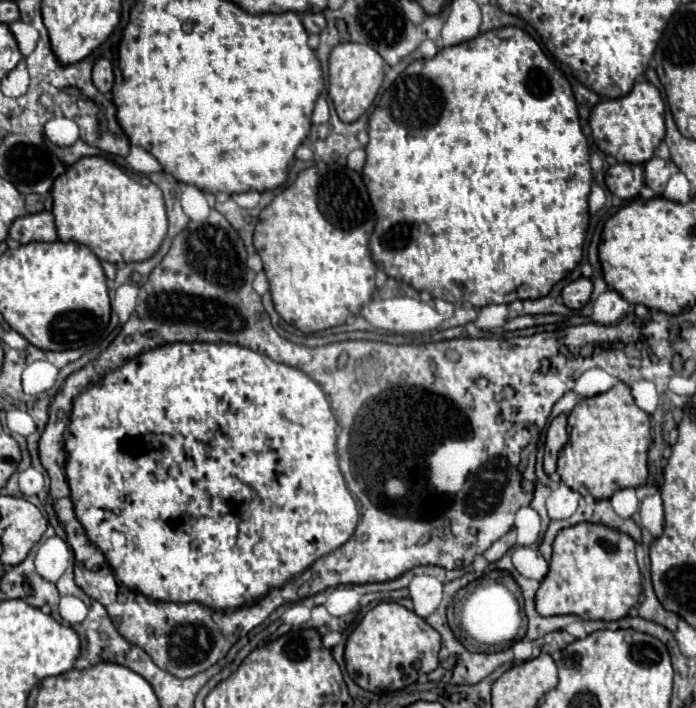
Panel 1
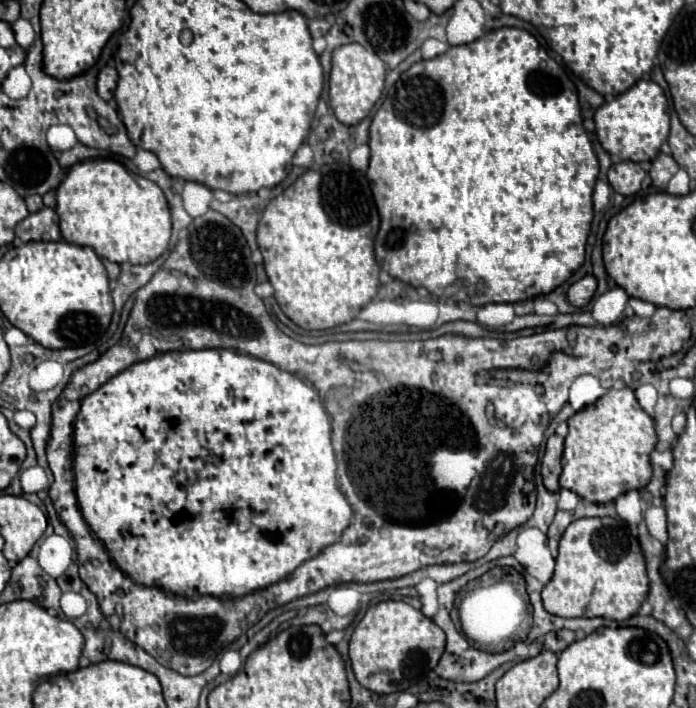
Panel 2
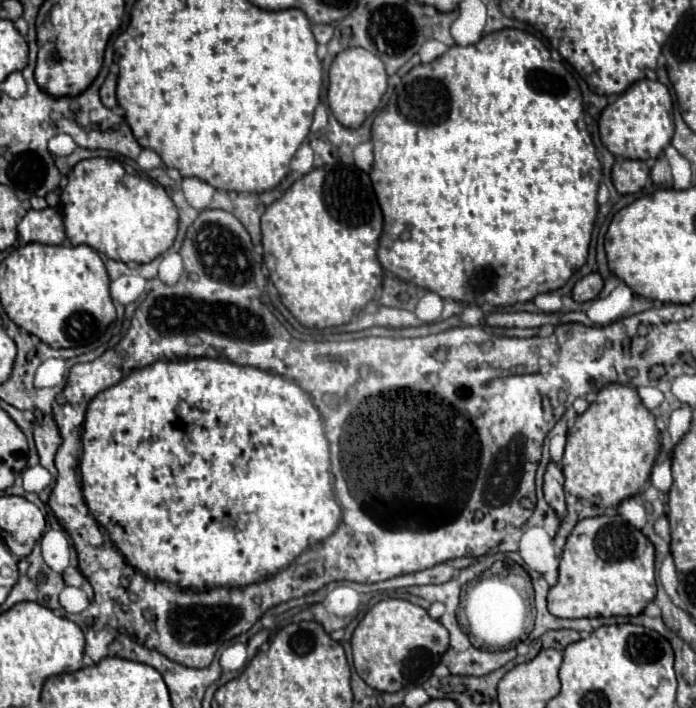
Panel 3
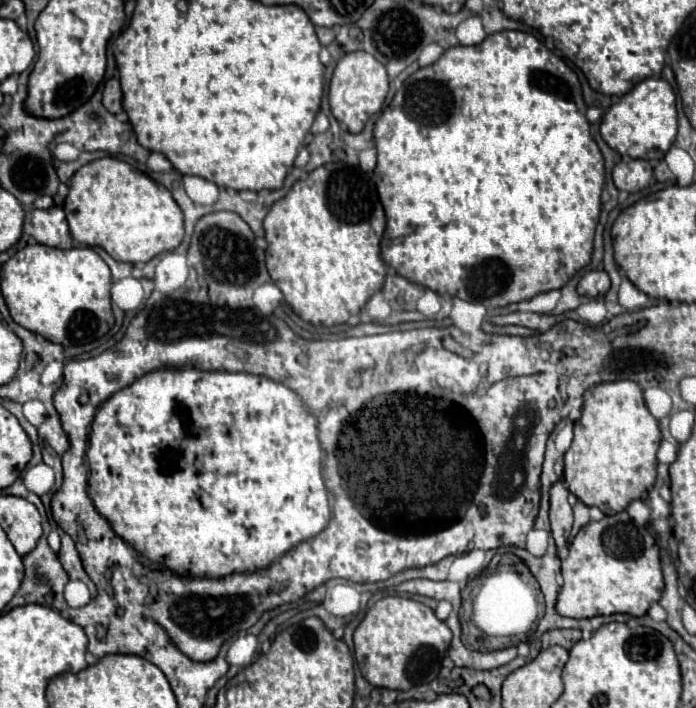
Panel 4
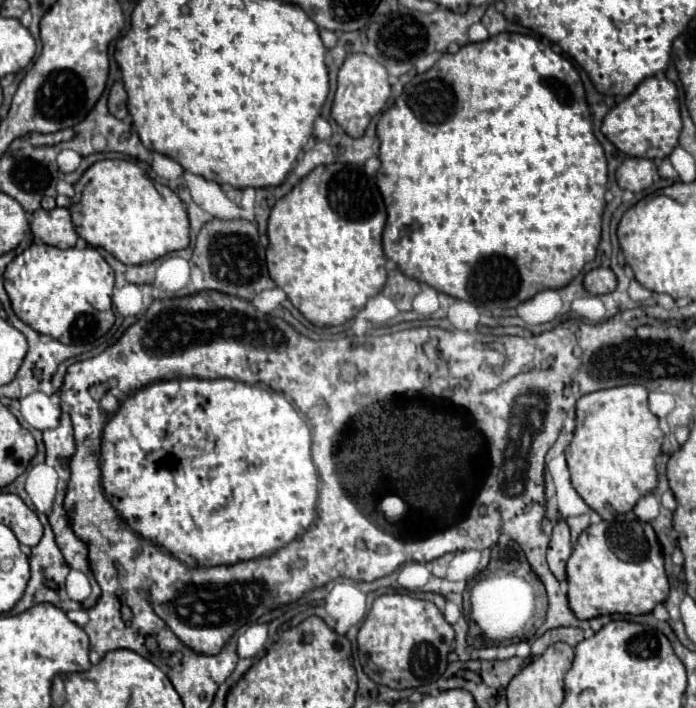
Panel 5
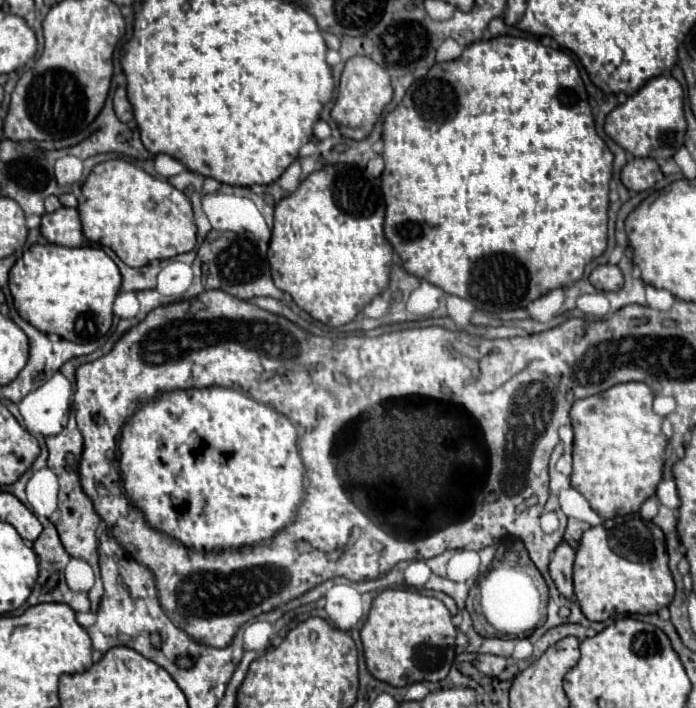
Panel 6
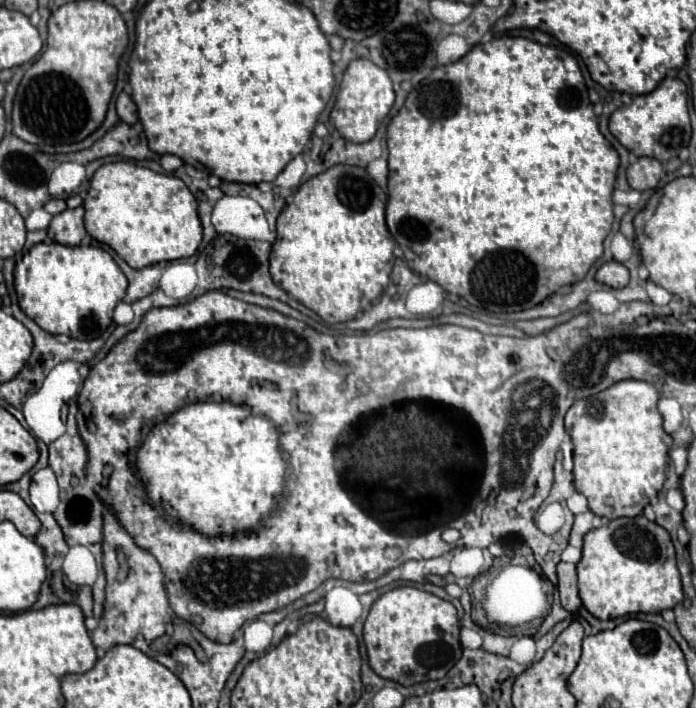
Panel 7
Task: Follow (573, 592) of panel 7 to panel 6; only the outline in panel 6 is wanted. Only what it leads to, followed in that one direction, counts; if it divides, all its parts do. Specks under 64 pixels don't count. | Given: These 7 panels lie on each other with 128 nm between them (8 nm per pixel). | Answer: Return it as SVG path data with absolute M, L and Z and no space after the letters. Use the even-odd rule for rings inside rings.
M560 542L554 548L552 560L550 560L550 576L558 588L558 592L566 598L574 598L572 596L572 564L574 564L574 548L568 542Z

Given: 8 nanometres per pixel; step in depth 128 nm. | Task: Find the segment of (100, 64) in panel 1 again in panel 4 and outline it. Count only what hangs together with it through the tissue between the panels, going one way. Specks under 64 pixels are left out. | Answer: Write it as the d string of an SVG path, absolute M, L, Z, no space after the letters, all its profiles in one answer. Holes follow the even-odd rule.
M110 78L110 80L104 84L102 102L104 102L104 106L106 106L112 114L122 112L122 92L120 92L120 82L118 82L116 78Z

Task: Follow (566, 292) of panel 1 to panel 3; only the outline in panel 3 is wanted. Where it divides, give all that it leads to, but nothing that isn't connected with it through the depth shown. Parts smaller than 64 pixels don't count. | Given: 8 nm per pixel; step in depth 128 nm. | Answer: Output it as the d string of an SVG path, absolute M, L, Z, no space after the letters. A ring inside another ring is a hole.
M592 272L592 274L588 274L588 276L584 276L584 278L580 278L580 280L576 282L576 286L574 286L574 290L572 290L572 298L574 298L576 302L594 300L594 298L600 294L602 286L604 286L604 282L602 282L600 274L598 274L598 272Z

